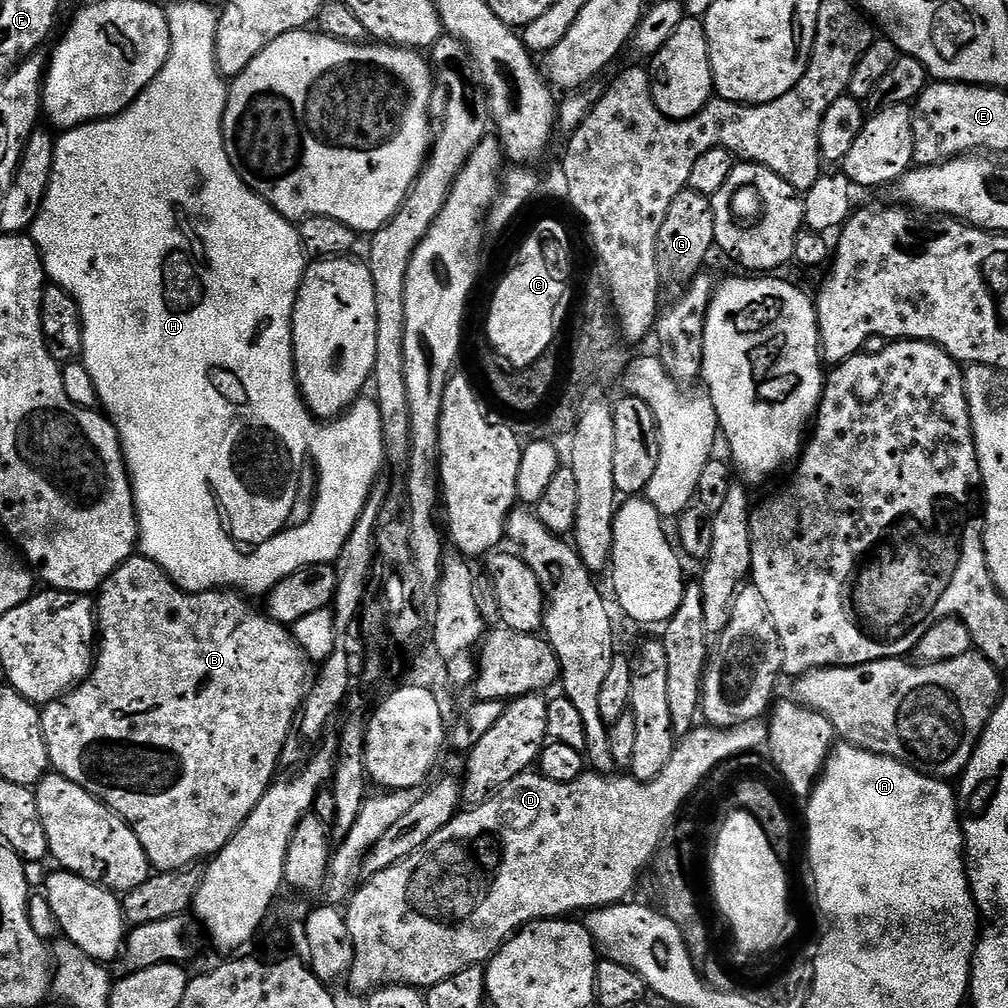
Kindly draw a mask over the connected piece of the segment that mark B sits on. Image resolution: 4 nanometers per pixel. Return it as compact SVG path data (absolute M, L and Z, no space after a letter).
M133 554L117 572L110 574L100 585L95 597L98 655L92 665L91 674L57 700L43 705L40 713L49 765L59 775L82 786L90 795L102 801L110 811L118 813L134 830L134 834L138 834L138 842L142 842L142 850L146 850L148 863L156 872L191 869L199 860L207 861L227 846L232 835L242 826L242 822L246 822L254 806L258 806L268 787L277 779L276 768L281 767L282 746L304 700L306 685L310 680L310 664L303 650L298 647L285 625L274 622L261 609L259 612L258 609L251 608L243 599L247 600L236 590L185 592L153 560L143 554Z

